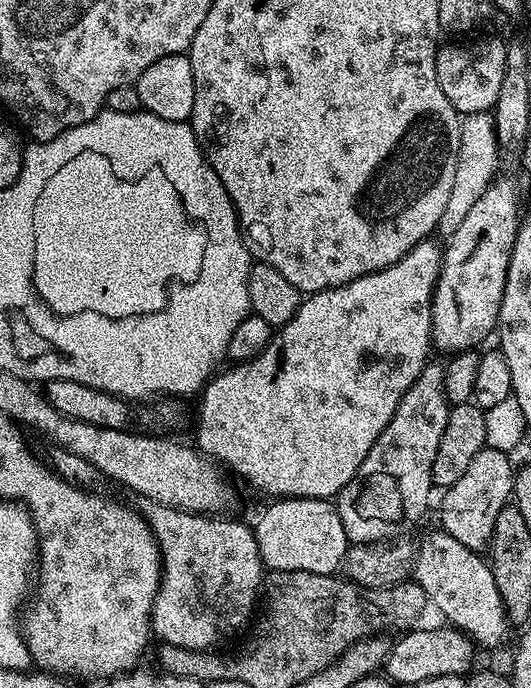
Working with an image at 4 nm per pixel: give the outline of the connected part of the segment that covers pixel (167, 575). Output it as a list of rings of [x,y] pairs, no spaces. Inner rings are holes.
[[[145,496],[133,497],[133,507],[139,512],[155,535],[160,545],[160,588],[152,607],[153,635],[161,643],[180,646],[184,649],[206,652],[215,649],[215,644],[228,640],[248,619],[251,621],[252,607],[257,604],[266,575],[264,560],[258,550],[255,531],[236,518],[221,518],[216,514],[186,512],[162,506]]]

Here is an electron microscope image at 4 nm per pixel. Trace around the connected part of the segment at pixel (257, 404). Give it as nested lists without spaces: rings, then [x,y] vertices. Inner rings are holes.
[[[426,239],[414,246],[398,262],[388,268],[366,274],[349,284],[337,288],[327,288],[324,292],[313,292],[301,303],[300,309],[273,335],[272,340],[258,354],[258,358],[247,360],[245,364],[229,367],[229,372],[213,375],[202,389],[200,400],[200,417],[196,420],[195,447],[203,452],[209,460],[223,466],[233,477],[241,476],[248,480],[252,488],[265,492],[268,498],[287,498],[305,496],[315,500],[326,500],[339,496],[350,478],[362,466],[366,454],[374,446],[374,442],[386,430],[390,418],[395,414],[398,402],[411,388],[424,366],[430,360],[428,350],[432,344],[432,294],[436,280],[439,278],[442,248]]]

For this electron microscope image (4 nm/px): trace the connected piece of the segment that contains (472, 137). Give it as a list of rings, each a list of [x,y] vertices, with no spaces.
[[[470,112],[460,122],[460,145],[458,146],[458,166],[454,174],[454,187],[450,190],[450,198],[446,202],[446,210],[442,210],[439,235],[449,238],[461,225],[470,210],[484,191],[491,188],[497,179],[496,167],[502,163],[500,147],[496,142],[496,125],[488,112]]]

